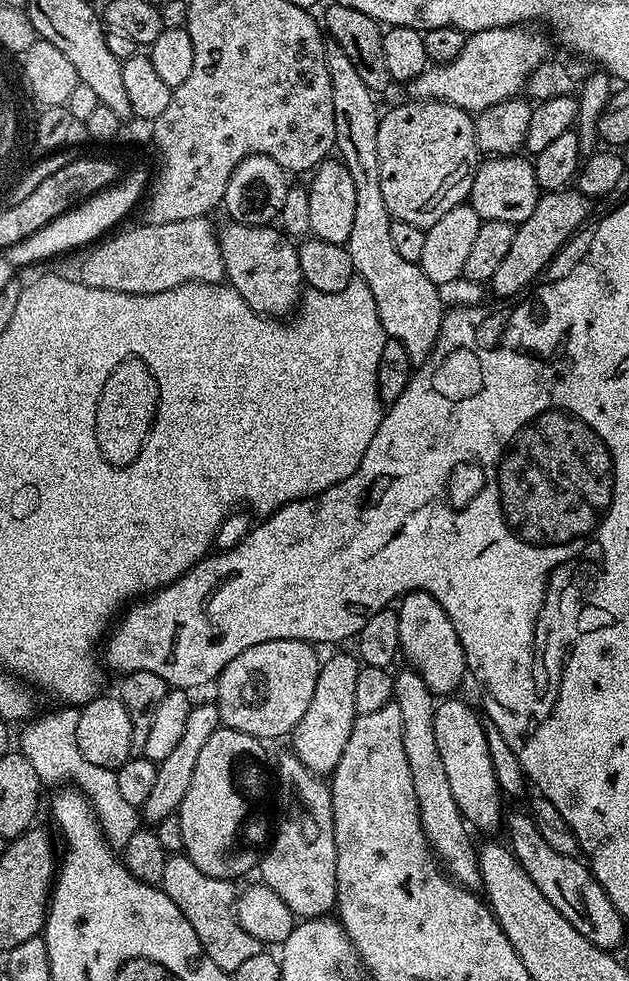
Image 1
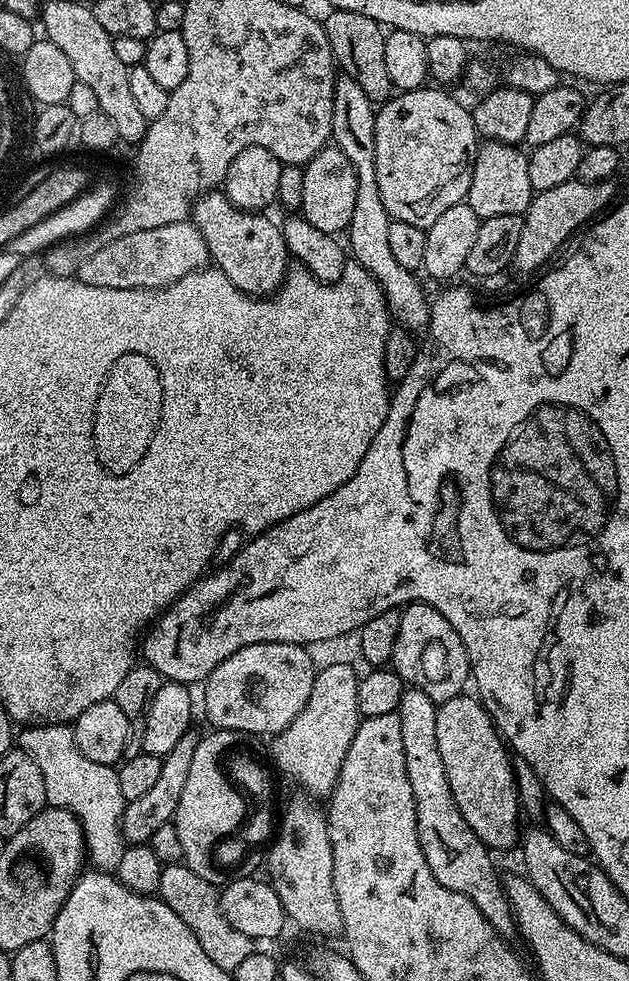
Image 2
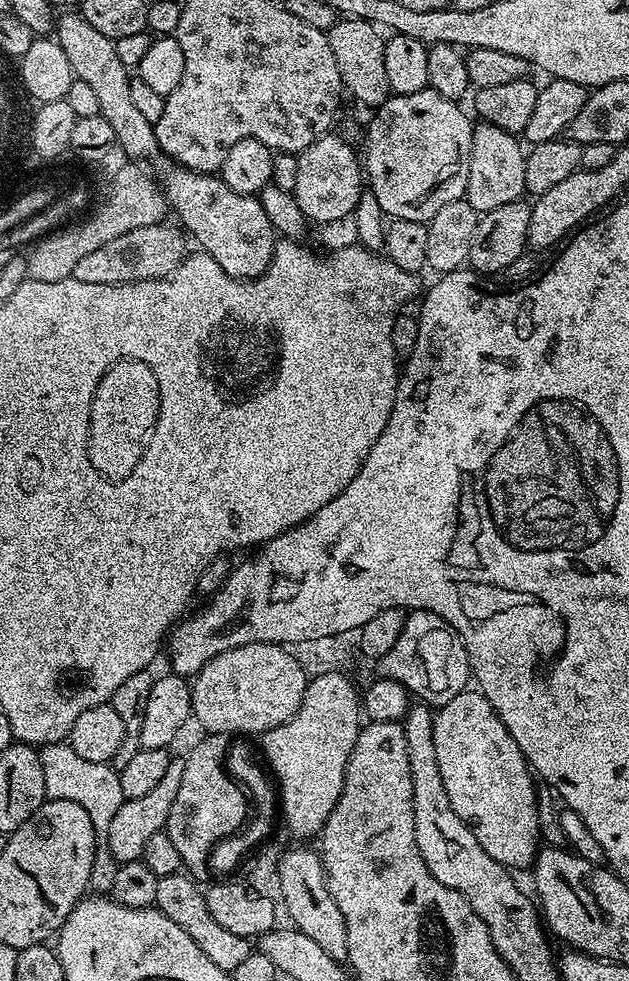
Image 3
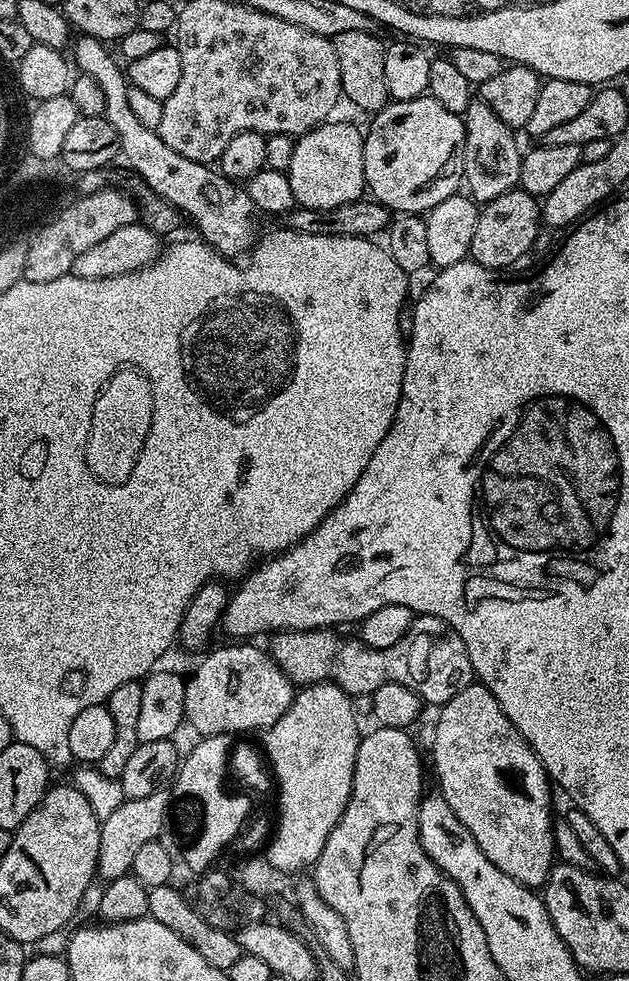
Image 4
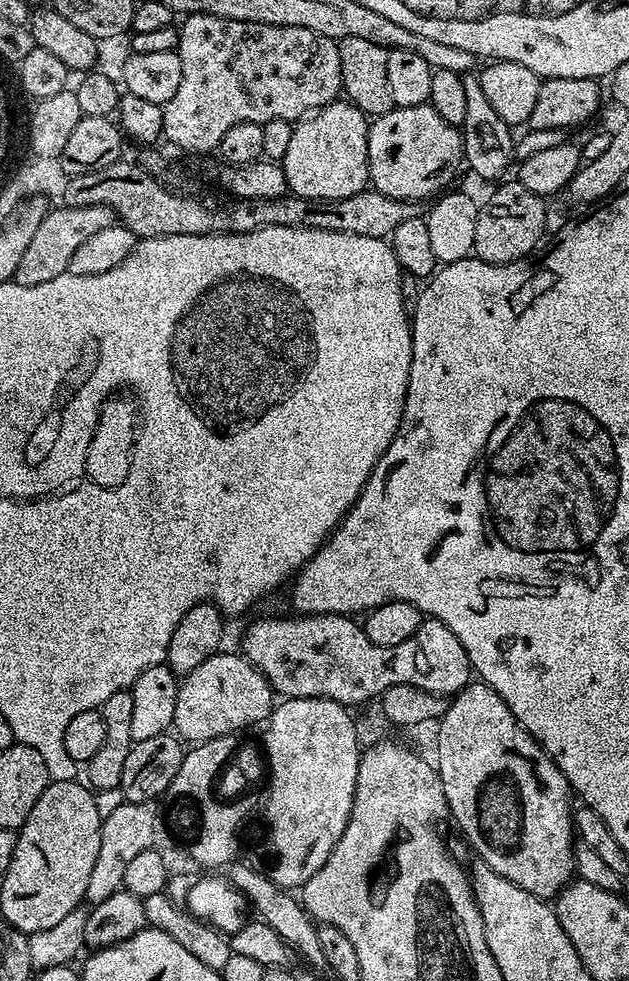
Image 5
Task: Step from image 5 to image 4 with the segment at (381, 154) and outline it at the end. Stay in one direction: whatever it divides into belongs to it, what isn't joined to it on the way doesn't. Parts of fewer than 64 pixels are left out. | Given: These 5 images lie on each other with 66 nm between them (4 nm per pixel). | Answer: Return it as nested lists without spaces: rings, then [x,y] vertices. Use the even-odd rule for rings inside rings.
[[[430,94],[413,100],[392,100],[371,117],[372,125],[364,138],[364,183],[371,199],[384,205],[392,214],[427,214],[438,202],[457,195],[464,179],[464,121],[461,113],[446,110]]]

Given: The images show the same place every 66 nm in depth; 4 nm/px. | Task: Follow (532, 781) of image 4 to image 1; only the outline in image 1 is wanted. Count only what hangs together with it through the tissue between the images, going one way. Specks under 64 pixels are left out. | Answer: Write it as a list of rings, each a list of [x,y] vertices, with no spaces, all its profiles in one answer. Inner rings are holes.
[[[444,698],[437,703],[434,714],[434,739],[438,741],[438,754],[442,754],[442,763],[446,769],[446,775],[450,781],[450,791],[454,794],[454,802],[458,802],[458,810],[464,815],[465,821],[473,829],[481,828],[488,832],[491,828],[501,827],[502,812],[500,816],[500,799],[502,793],[498,784],[498,778],[494,776],[494,766],[490,760],[490,750],[486,746],[486,734],[484,733],[484,720],[476,717],[476,712],[468,704],[463,704],[456,698]]]

